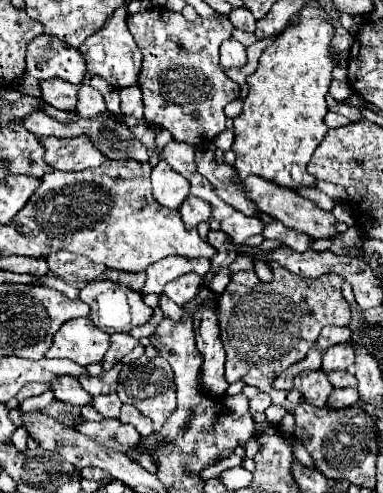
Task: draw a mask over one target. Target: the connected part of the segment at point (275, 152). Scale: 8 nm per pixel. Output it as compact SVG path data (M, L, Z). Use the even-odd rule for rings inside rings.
M311 18L311 20L299 20L291 22L283 34L275 36L273 44L265 48L265 52L259 58L257 70L247 78L249 94L243 100L243 112L233 120L235 124L235 142L233 152L237 156L235 170L239 178L245 178L249 174L257 174L269 182L275 182L279 186L287 188L299 188L299 186L315 186L315 178L307 174L307 164L311 160L311 154L319 146L319 142L327 134L327 126L323 122L323 116L327 114L327 102L325 94L331 84L331 72L335 68L335 60L331 56L331 38L335 34L335 28L329 18Z

